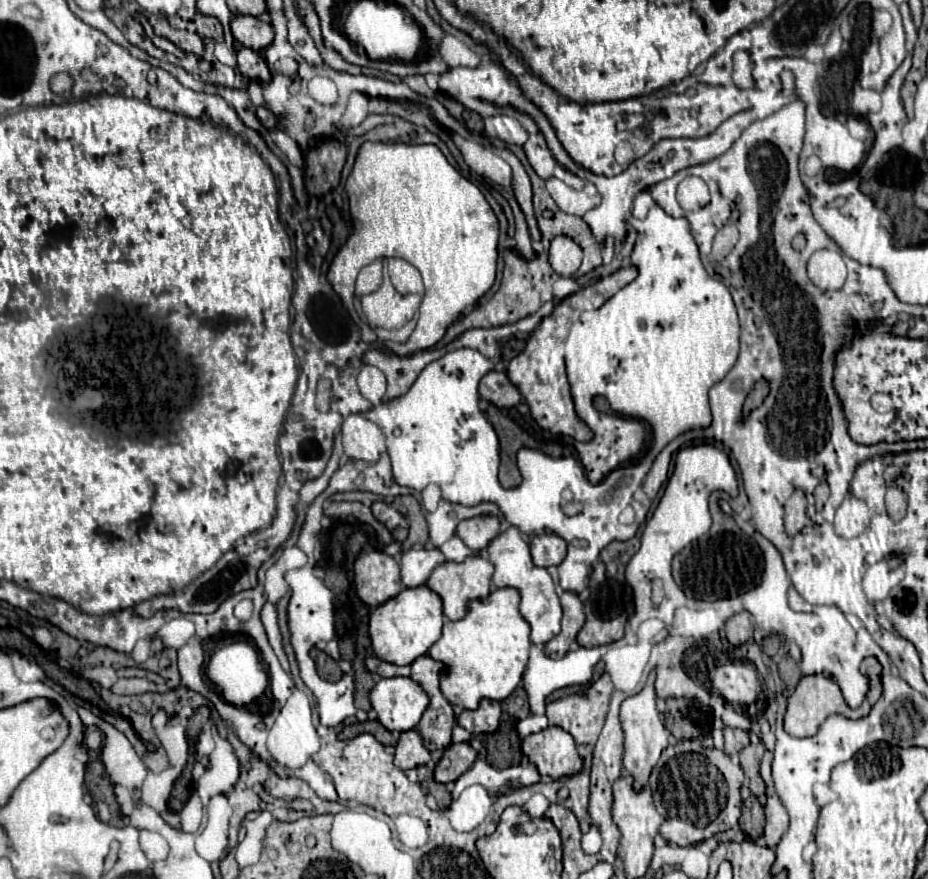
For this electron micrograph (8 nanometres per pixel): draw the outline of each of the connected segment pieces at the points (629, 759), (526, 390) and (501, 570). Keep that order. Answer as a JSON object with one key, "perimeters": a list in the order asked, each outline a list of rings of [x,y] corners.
{"perimeters":[[[[650,674],[642,692],[626,698],[620,710],[620,722],[624,730],[624,768],[634,776],[634,790],[640,792],[646,788],[648,778],[652,774],[652,766],[656,766],[662,750],[668,746],[668,730],[664,728],[662,714],[656,710],[656,694],[654,694],[654,674]]],[[[552,320],[552,324],[560,326],[548,326],[548,324],[540,324],[536,328],[536,332],[528,338],[526,348],[510,360],[508,364],[508,378],[512,380],[512,384],[516,384],[524,396],[524,400],[530,406],[530,412],[534,416],[534,420],[538,422],[540,428],[550,430],[554,434],[566,434],[572,436],[580,442],[588,442],[592,438],[592,430],[586,426],[586,422],[582,422],[574,410],[574,400],[570,394],[570,384],[566,378],[566,370],[564,370],[564,344],[568,338],[568,324],[562,320]]],[[[508,526],[498,538],[494,538],[488,546],[488,560],[494,564],[492,582],[496,588],[516,588],[520,592],[520,614],[530,624],[530,640],[534,644],[548,644],[556,634],[560,634],[560,620],[562,620],[562,606],[560,598],[554,590],[552,576],[546,568],[538,568],[532,562],[530,548],[522,540],[520,530],[516,526]]]]}

